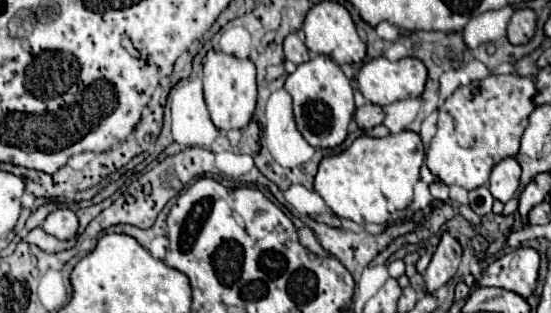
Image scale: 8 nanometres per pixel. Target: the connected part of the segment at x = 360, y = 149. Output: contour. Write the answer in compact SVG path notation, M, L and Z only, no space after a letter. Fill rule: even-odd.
M402 131L382 139L358 137L344 153L320 161L314 189L340 219L352 219L362 227L368 223L384 225L392 213L412 205L414 185L420 181L424 159L424 143L414 131Z

